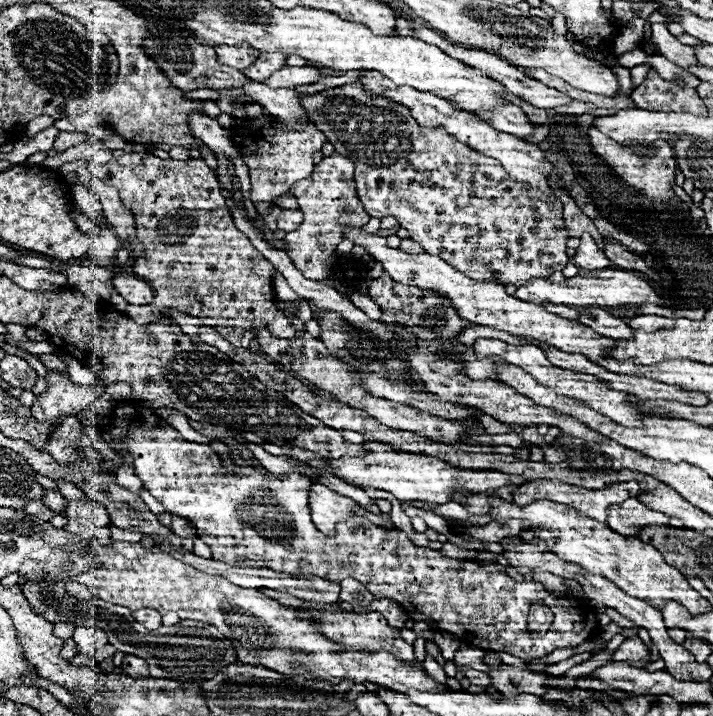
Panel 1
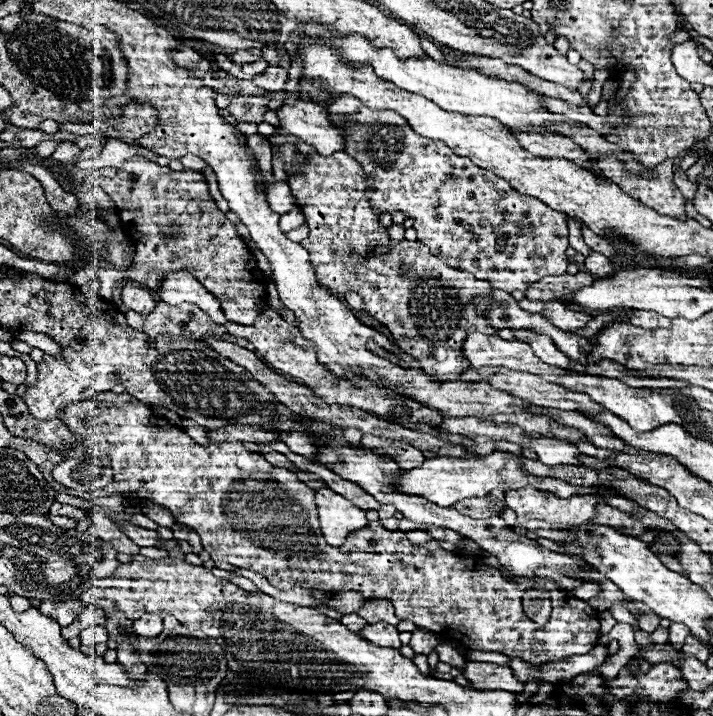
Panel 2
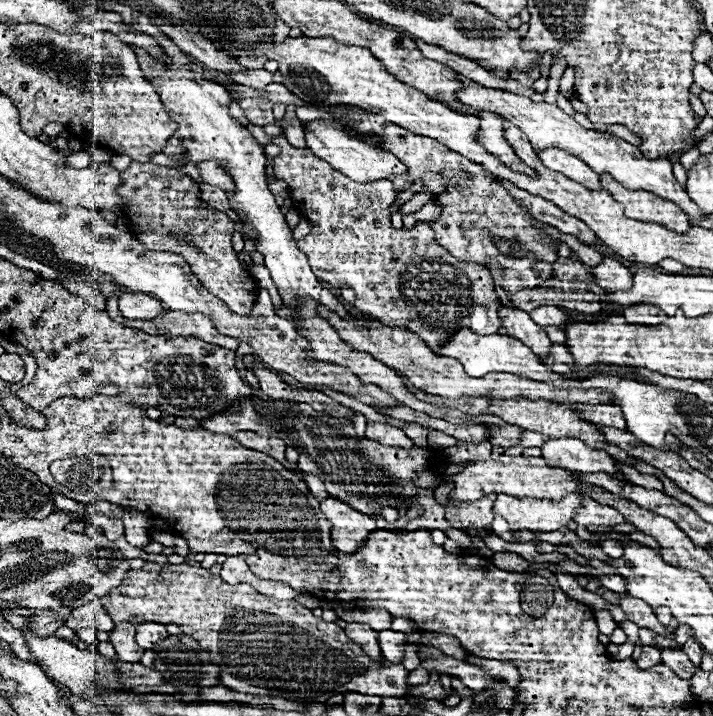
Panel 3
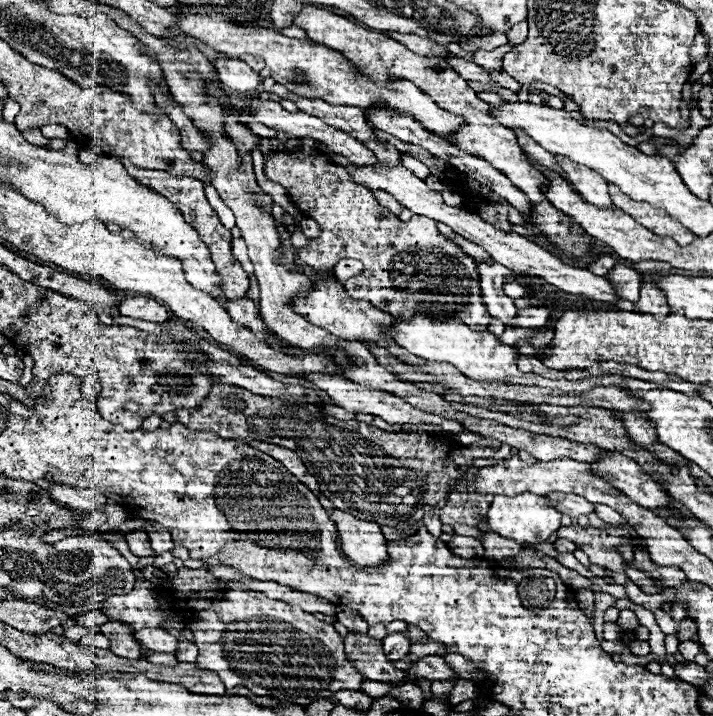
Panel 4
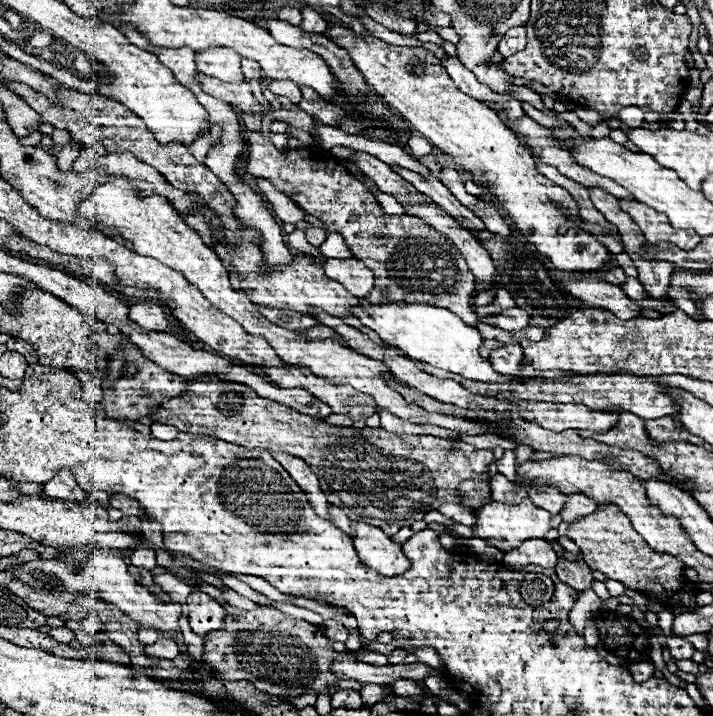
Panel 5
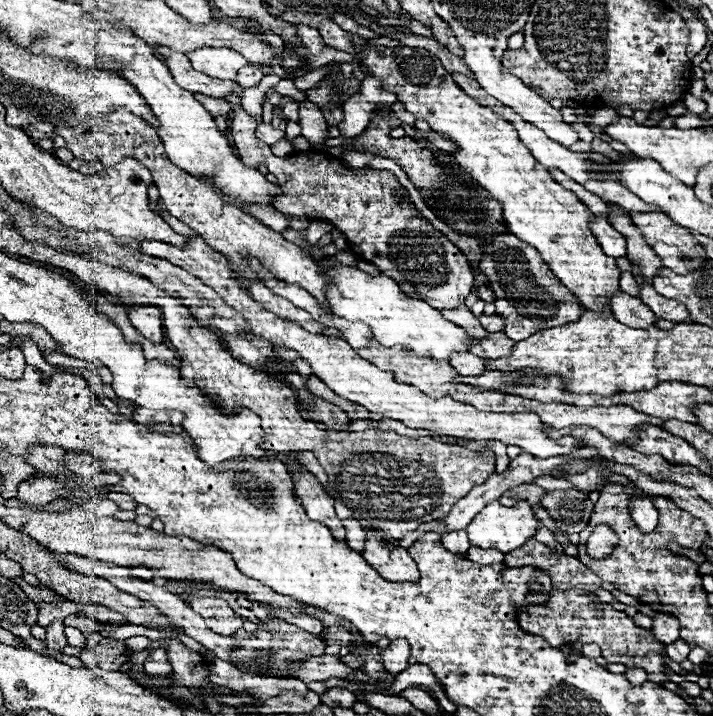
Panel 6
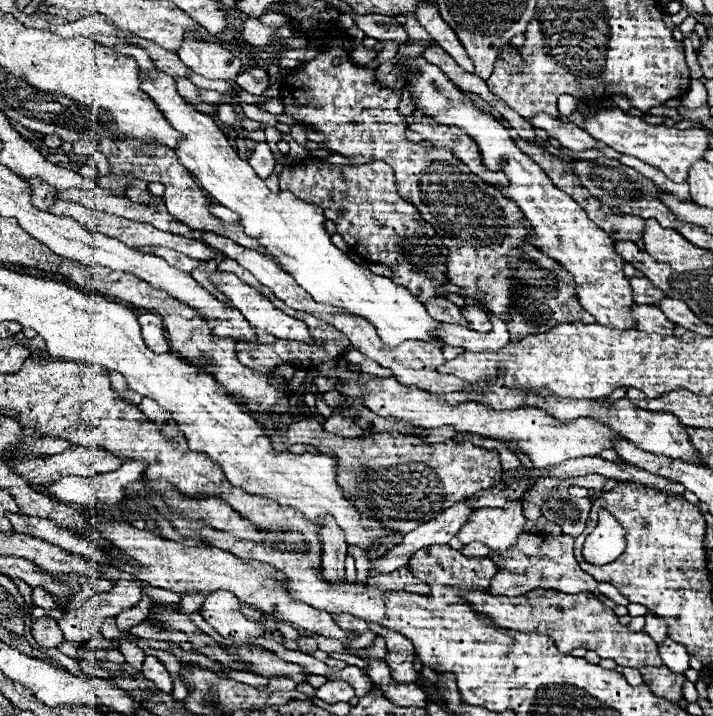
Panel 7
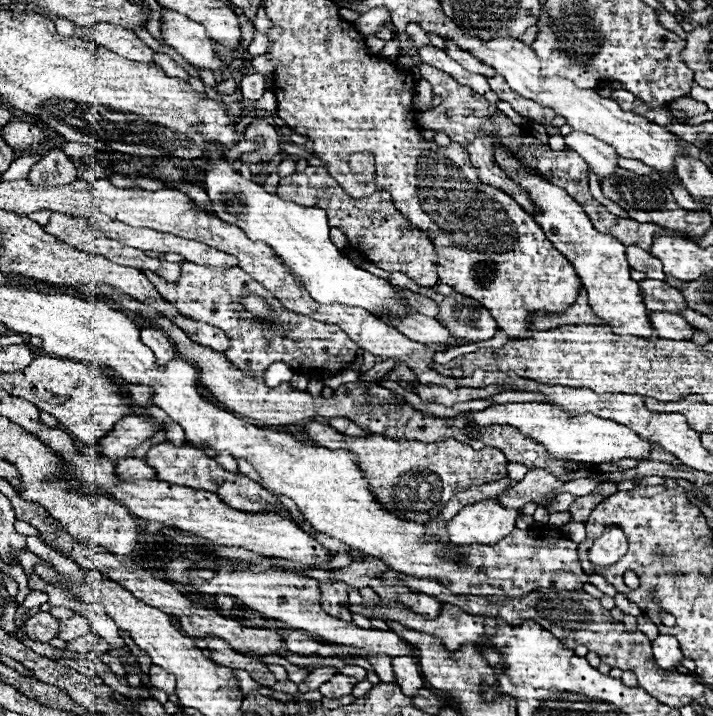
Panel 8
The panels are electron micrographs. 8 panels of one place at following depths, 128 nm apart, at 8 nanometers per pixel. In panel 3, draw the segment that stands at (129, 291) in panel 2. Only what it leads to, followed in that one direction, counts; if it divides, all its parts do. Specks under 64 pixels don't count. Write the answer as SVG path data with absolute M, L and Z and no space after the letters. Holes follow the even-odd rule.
M122 294L118 304L122 316L128 320L152 320L164 312L164 306L156 298L144 294Z

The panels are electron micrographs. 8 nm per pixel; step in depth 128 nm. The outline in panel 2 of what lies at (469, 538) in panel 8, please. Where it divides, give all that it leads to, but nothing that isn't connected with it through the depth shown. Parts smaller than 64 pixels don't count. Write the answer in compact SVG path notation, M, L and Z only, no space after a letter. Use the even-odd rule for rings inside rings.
M522 488L506 492L506 508L514 510L520 522L524 520L546 520L550 524L586 524L596 514L596 504L600 496L584 494L570 498L556 498L550 492L540 492L534 488Z

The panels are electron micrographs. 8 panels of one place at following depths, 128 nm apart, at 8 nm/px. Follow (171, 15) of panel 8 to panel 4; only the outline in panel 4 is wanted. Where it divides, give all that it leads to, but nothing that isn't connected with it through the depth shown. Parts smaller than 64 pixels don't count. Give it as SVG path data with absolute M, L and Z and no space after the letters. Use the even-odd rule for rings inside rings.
M220 58L214 60L212 66L216 68L220 82L234 92L252 92L262 82L258 74L248 68L248 64L244 64L240 58Z

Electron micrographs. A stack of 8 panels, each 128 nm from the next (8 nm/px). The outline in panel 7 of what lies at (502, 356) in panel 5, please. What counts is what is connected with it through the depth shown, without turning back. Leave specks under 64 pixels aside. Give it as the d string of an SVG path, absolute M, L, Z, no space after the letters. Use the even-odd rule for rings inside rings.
M494 318L492 332L479 333L462 328L458 324L440 324L440 332L434 332L434 336L440 336L440 340L444 340L444 344L474 350L474 352L500 350L502 346L506 346L510 342L506 324L500 318Z

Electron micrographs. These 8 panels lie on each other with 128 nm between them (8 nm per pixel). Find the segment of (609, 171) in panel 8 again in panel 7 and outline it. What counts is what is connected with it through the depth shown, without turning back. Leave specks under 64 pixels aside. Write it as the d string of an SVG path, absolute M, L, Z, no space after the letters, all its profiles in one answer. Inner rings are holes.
M538 114L530 122L532 126L546 130L548 136L554 136L564 148L570 148L574 152L596 148L596 140L572 122L560 122L558 118L552 118L548 114Z

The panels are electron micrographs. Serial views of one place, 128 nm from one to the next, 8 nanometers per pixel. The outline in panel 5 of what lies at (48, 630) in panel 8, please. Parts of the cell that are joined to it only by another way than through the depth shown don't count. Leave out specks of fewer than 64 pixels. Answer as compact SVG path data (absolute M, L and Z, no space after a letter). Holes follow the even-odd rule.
M52 628L50 632L48 632L54 640L60 640L60 644L66 644L66 642L72 642L74 640L74 632L72 630L68 630L68 628Z

